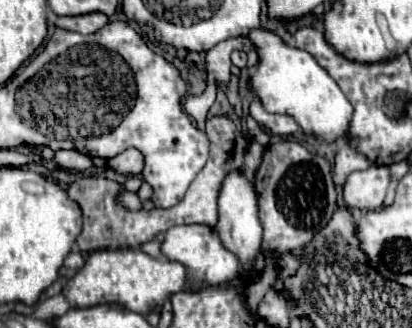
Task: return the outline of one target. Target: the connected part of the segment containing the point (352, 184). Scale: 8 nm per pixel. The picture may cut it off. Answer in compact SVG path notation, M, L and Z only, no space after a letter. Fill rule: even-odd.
M371 165L369 169L349 175L343 187L343 199L351 209L381 209L391 185L391 169L387 165Z

